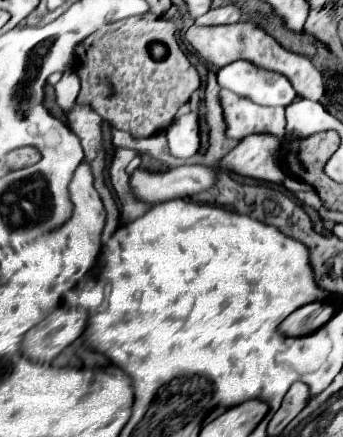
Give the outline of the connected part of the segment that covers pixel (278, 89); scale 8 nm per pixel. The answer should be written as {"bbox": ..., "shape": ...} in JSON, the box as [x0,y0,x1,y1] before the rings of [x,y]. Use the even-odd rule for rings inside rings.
{"bbox":[218,61,296,107],"shape":[[[234,61],[218,69],[218,85],[234,91],[236,95],[250,97],[258,105],[288,107],[296,99],[296,91],[290,81],[272,71],[256,69],[248,61]]]}

